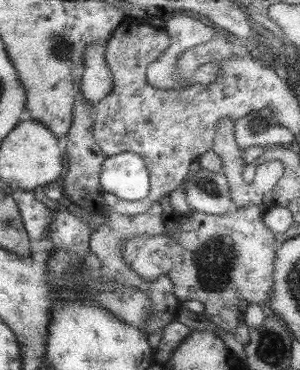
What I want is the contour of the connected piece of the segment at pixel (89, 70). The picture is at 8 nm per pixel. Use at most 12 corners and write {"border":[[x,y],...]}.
{"border":[[108,43],[85,55],[82,94],[95,109],[114,90]]}

